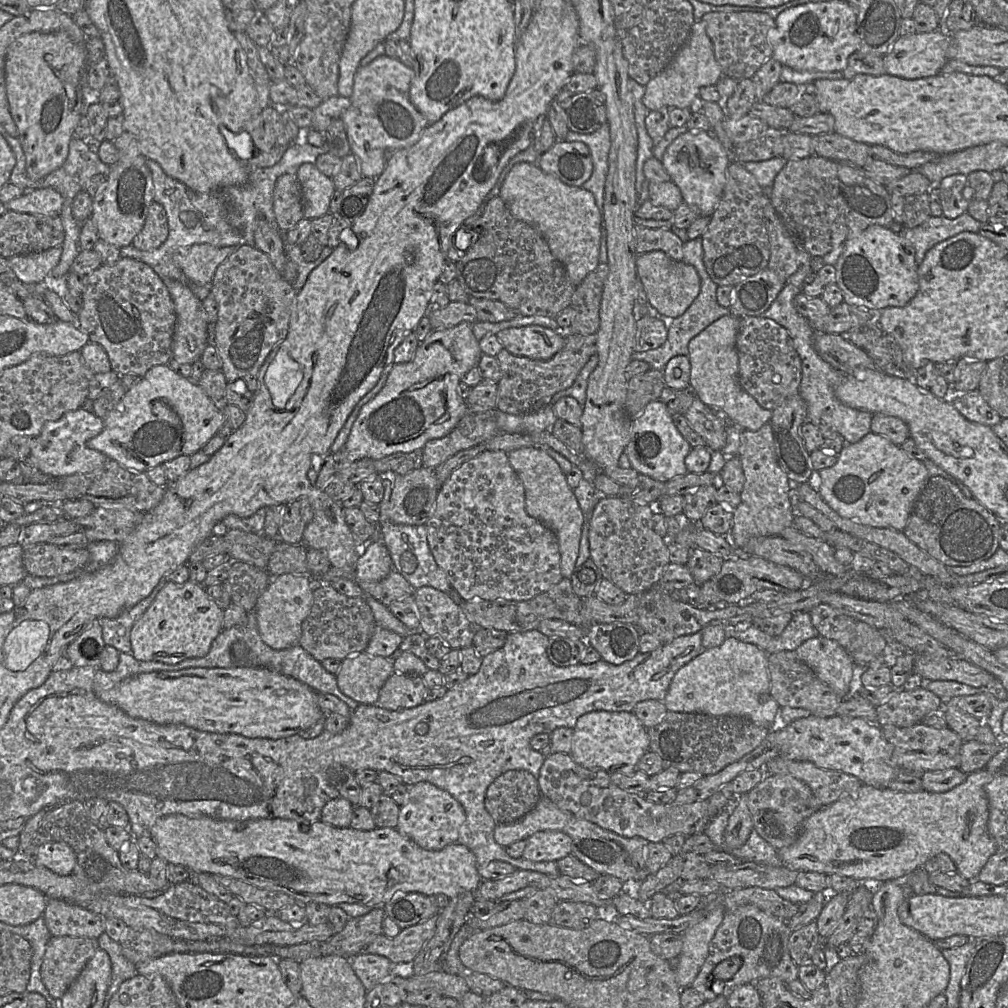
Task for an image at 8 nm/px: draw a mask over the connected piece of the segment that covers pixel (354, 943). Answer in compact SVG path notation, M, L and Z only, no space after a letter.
M374 907L367 914L350 918L342 931L322 943L322 956L337 955L351 959L363 952L368 944L383 934L385 917L383 907Z

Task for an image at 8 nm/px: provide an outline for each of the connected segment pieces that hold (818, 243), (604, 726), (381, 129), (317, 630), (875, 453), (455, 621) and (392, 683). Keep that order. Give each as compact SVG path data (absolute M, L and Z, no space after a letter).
M816 155L786 162L771 187L770 201L786 229L797 242L798 249L802 248L812 257L823 257L871 225L888 227L893 224L889 192L885 186L865 176L859 168Z
M598 710L578 718L573 730L570 755L576 763L594 771L631 774L637 769L638 762L649 746L647 729L633 712Z
M385 54L357 69L350 106L342 112L340 119L345 124L351 152L359 161L363 177L377 179L385 170L389 156L417 143L428 127L425 117L410 100L413 77L411 67Z
M325 584L313 591L313 604L302 623L299 645L319 662L327 658L342 661L365 652L375 627L374 615L364 597L347 597Z
M873 432L856 443L846 443L835 465L819 474L820 495L839 515L866 526L891 528L903 533L915 502L930 478L922 461Z
M423 586L413 594L420 617L420 631L438 638L451 649L472 646L477 627L466 617L460 605L448 593Z
M394 672L381 688L374 705L391 711L414 708L425 702L427 690L422 676Z

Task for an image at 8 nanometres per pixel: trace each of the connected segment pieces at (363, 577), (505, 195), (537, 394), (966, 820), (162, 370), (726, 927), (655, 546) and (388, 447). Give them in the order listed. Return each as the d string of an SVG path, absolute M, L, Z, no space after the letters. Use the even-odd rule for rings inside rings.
M369 541L355 564L355 579L359 582L377 582L393 570L389 551L382 541Z
M535 163L515 164L504 179L499 196L511 214L536 229L547 242L553 256L562 263L570 281L578 286L593 271L599 262L602 233L602 213L596 205L594 195L582 186L570 186L557 177L543 172Z
M565 333L564 336L564 347L549 360L516 356L505 348L496 355L501 368L501 379L497 383L497 410L512 415L532 412L550 405L556 393L573 385L582 368L597 353L597 335Z
M986 768L967 774L964 782L946 792L903 792L863 784L855 793L839 798L821 807L802 825L797 840L777 850L783 865L798 872L838 874L859 882L882 883L904 880L911 872L939 853L947 854L956 865L957 872L968 881L977 877L989 857L998 851L988 830L989 806L985 785L990 780Z
M168 365L152 367L132 386L122 399L103 419L104 428L101 433L87 442L87 446L105 454L108 459L115 460L125 468L147 472L180 455L193 455L200 451L225 423L226 417L221 404L213 402L203 389L174 372Z
M752 904L726 911L709 943L708 955L691 988L700 993L706 1001L711 1001L720 995L728 998L735 988L750 984L754 980L774 977L788 984L798 979L798 966L793 962L789 951L789 938L792 932L787 922L767 914ZM735 956L741 957L743 961L737 973L727 981L714 980L713 971L716 966Z
M616 496L602 497L593 508L589 524L590 559L600 569L603 578L609 580L626 595L641 594L656 586L665 567L670 563L668 544L653 529L654 504L639 505Z
M462 322L445 329L432 329L419 343L411 361L394 364L389 369L383 388L360 409L344 446L339 452L331 453L336 455L338 463L380 459L398 452L421 451L429 440L445 436L457 425L469 412L466 402L457 393L457 386L470 369L477 367L483 355L479 341L472 331L473 324Z

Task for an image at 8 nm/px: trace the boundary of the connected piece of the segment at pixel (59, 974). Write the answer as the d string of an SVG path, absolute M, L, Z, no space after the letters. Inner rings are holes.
M72 936L50 938L40 973L44 986L54 999L61 999L98 948L98 940L95 938Z

